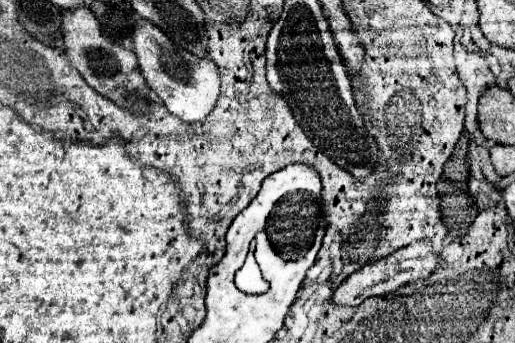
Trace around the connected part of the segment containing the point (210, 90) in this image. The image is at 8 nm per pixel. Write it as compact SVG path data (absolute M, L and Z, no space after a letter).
M144 19L136 23L132 41L146 83L164 101L166 109L186 123L204 121L216 107L218 97L222 93L218 67L210 59L200 59L188 51L178 49L156 25Z

